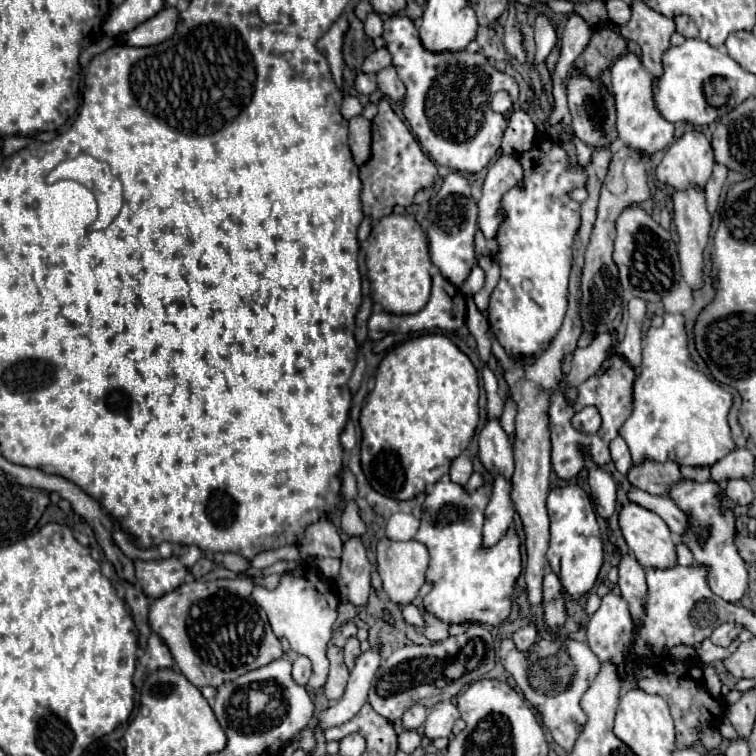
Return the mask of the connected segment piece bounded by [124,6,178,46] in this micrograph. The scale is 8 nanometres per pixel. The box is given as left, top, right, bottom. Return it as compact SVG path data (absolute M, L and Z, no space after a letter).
M164 6L160 14L152 16L144 24L136 26L132 32L124 34L128 46L154 46L172 38L178 22L178 10L174 6Z

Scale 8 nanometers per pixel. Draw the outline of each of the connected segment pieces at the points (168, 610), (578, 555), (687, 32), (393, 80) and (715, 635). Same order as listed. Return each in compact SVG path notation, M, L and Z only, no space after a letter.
M206 580L206 582L186 582L178 586L176 590L152 600L150 612L148 612L148 624L150 630L164 640L164 644L170 648L172 658L176 666L182 670L182 674L198 688L202 686L220 686L222 682L236 680L238 676L256 670L260 666L266 666L278 658L284 656L284 650L280 646L280 640L272 634L268 616L264 610L254 602L252 598L254 584L252 580Z
M578 484L558 486L558 488L550 488L546 506L550 514L548 564L550 566L558 564L558 578L562 582L562 588L568 592L572 600L580 600L596 584L596 578L604 562L600 528L596 522L590 496Z
M678 16L678 18L674 18L674 22L676 22L676 32L678 34L682 34L684 38L698 38L696 24L688 16Z
M392 66L380 70L380 72L376 74L376 78L378 78L378 86L380 86L380 90L384 92L386 98L390 98L390 100L396 102L396 104L402 104L402 102L404 102L404 98L406 98L406 88L404 88L404 84L400 82L400 78L396 76L396 70L394 70Z
M722 624L712 632L710 640L718 646L730 646L732 640L740 634L740 630L742 630L742 626L738 626L738 624Z

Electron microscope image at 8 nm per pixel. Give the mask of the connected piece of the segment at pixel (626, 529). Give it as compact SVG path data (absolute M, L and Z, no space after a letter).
M628 502L618 518L626 544L644 568L670 568L676 564L672 532L658 514Z

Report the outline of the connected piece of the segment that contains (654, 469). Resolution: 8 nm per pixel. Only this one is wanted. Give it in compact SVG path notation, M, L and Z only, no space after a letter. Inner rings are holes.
M644 460L640 466L630 468L628 480L632 486L636 486L644 492L666 496L668 490L672 488L672 484L682 482L684 476L680 474L680 466L676 462L656 464L656 462ZM660 480L666 480L666 482L660 482Z

